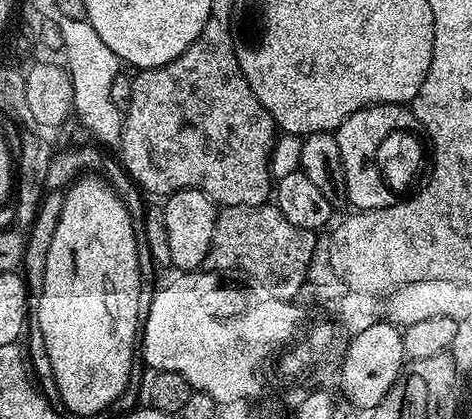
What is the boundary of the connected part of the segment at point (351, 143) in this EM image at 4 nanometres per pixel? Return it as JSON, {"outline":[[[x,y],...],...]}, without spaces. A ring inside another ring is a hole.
{"outline":[[[404,105],[395,106],[368,106],[343,120],[343,124],[335,132],[339,144],[339,156],[343,156],[343,168],[345,169],[345,183],[347,184],[348,205],[357,210],[374,210],[375,208],[387,208],[396,202],[402,202],[409,197],[407,188],[395,184],[391,180],[391,172],[387,172],[389,162],[405,162],[401,156],[391,154],[367,154],[367,144],[375,144],[385,132],[389,132],[393,126],[407,126],[407,128],[420,128],[412,109]]]}

